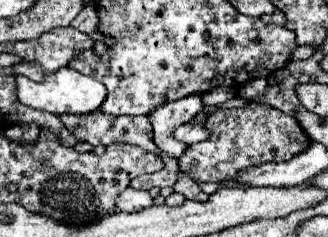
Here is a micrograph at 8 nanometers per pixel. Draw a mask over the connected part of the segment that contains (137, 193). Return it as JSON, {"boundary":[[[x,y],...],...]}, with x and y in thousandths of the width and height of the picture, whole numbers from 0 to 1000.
{"boundary":[[[384,793],[360,819],[354,835],[354,886],[372,895],[415,895],[415,886],[439,886],[451,869],[463,869],[463,827],[451,802],[409,802],[409,793]]]}

